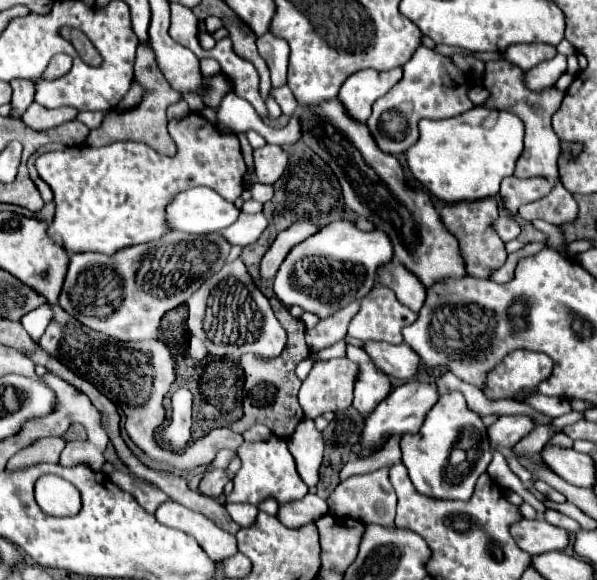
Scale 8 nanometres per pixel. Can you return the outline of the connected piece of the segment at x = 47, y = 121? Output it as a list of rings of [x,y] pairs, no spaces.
[[[32,102],[30,108],[22,114],[22,120],[24,120],[26,126],[30,126],[34,130],[48,130],[48,128],[54,128],[54,126],[60,126],[64,122],[74,120],[76,114],[78,114],[78,110],[74,110],[74,108],[48,110],[48,108]]]

